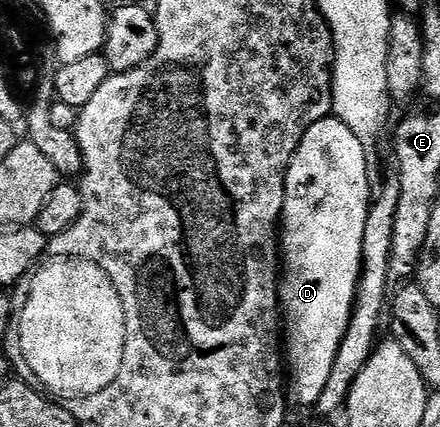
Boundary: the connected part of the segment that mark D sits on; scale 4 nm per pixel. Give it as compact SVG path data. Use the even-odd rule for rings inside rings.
M335 117L320 119L307 129L303 141L299 141L299 149L295 157L289 162L289 168L285 174L285 200L281 210L281 222L279 224L279 259L283 264L283 270L279 275L279 302L283 312L283 355L287 360L287 399L290 404L298 403L301 407L312 408L322 395L331 377L331 365L335 365L335 353L339 353L339 345L343 341L343 333L347 333L349 318L353 312L353 299L357 295L357 282L361 276L361 254L363 253L363 225L367 225L367 213L371 202L371 190L369 191L369 159L365 156L366 144L361 142L343 121Z

